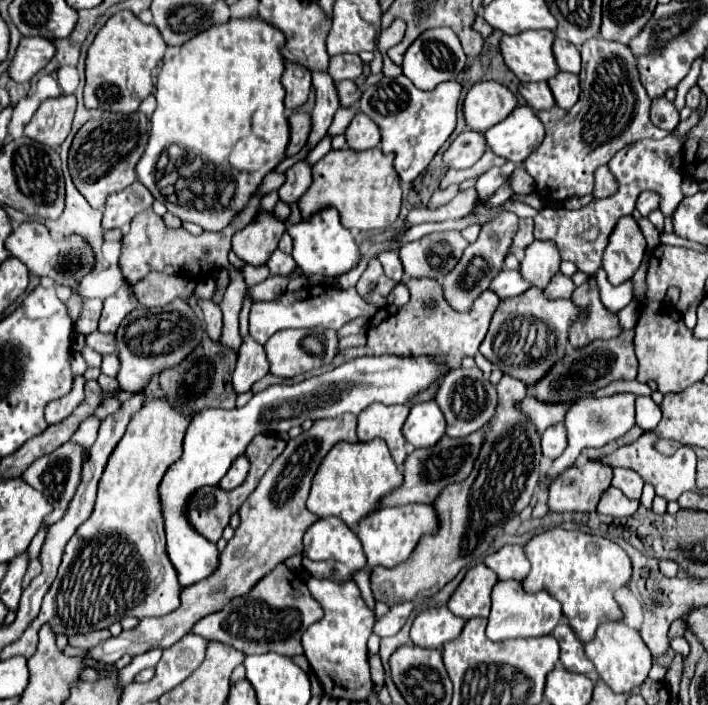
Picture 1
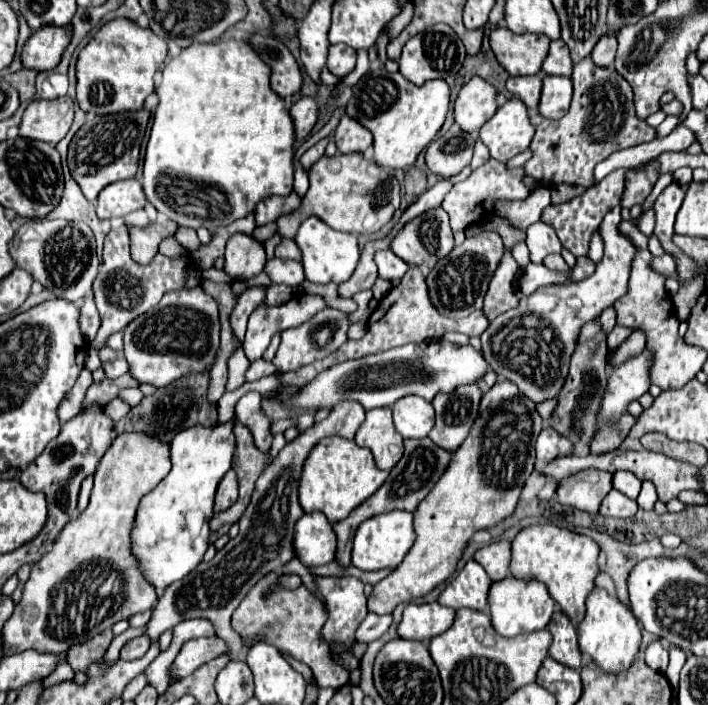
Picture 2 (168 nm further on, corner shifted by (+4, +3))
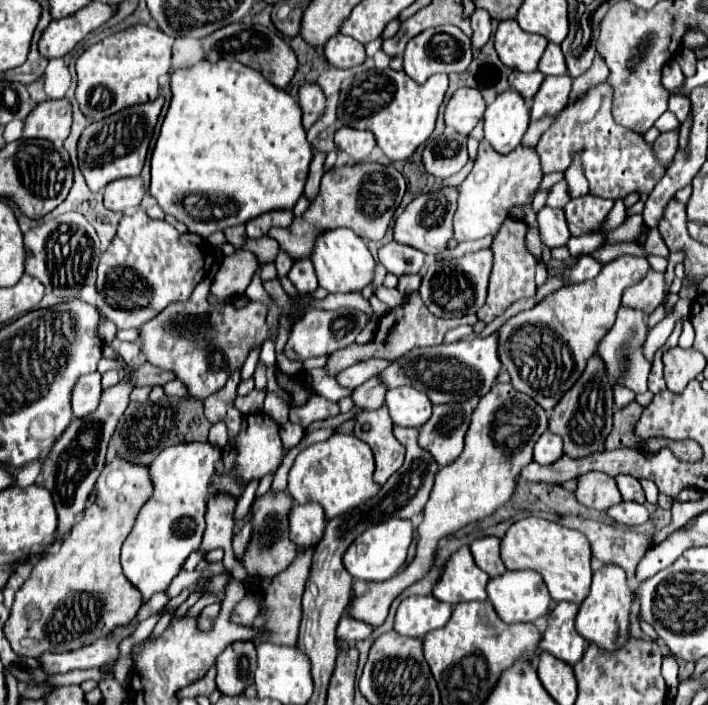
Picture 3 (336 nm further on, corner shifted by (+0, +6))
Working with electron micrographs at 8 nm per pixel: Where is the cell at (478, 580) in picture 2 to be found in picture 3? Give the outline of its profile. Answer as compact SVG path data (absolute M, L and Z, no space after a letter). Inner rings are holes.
M461 546L447 560L441 578L433 586L433 596L447 604L465 600L487 600L485 584L489 576L473 562L467 546Z

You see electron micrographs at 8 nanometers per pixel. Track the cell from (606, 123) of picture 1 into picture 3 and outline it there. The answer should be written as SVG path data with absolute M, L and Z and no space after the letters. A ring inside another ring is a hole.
M607 82L591 88L587 92L587 96L583 96L579 102L575 102L573 106L567 106L557 122L541 136L539 144L537 144L537 152L541 156L541 168L543 168L543 174L551 174L551 172L565 172L571 164L571 154L581 150L583 152L583 168L585 168L585 176L591 184L591 194L599 196L599 198L611 198L611 200L617 200L617 198L625 198L627 194L631 192L641 192L641 194L649 194L655 184L659 182L659 178L663 178L665 174L665 168L659 164L659 160L655 158L653 154L653 144L647 144L643 140L641 134L633 132L633 130L627 130L623 126L617 126L613 122L613 116L611 116L611 102L613 102L613 90L611 86L607 86Z

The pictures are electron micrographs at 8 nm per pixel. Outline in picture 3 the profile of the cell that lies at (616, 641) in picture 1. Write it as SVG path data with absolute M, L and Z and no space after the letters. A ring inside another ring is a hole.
M603 564L597 572L593 572L591 592L579 606L579 612L575 618L575 626L577 626L579 634L585 640L595 642L599 648L605 648L605 650L621 648L629 638L629 612L631 612L633 598L635 598L635 594L627 586L625 570L621 566Z

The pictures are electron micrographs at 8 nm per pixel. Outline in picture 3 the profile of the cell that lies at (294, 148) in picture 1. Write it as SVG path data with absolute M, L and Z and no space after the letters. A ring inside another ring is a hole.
M303 84L299 88L299 106L303 110L303 126L309 130L325 110L325 94L319 84Z

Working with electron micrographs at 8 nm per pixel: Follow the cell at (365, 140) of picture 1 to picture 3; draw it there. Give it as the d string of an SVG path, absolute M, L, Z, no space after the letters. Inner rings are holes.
M339 128L335 134L335 146L337 150L345 152L351 160L363 162L369 158L371 150L375 148L375 138L367 130L355 130L355 128Z

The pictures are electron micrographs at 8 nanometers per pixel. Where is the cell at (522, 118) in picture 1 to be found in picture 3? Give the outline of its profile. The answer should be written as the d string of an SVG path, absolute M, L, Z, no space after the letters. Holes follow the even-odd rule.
M501 92L485 110L485 138L495 150L507 154L515 150L529 126L529 106L515 92Z

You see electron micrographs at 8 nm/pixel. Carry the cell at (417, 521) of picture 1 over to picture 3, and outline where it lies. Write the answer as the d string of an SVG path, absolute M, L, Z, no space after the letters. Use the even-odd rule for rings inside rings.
M391 518L387 522L375 524L369 530L365 530L359 538L355 538L355 542L345 550L343 564L353 578L367 582L385 582L387 578L393 578L403 566L407 558L407 548L411 544L411 536L413 536L413 524L409 520Z

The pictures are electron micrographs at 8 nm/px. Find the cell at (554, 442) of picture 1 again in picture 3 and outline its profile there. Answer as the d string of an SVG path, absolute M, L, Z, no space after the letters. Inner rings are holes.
M549 430L537 440L533 460L539 464L551 464L563 456L563 442L557 434L551 434Z

